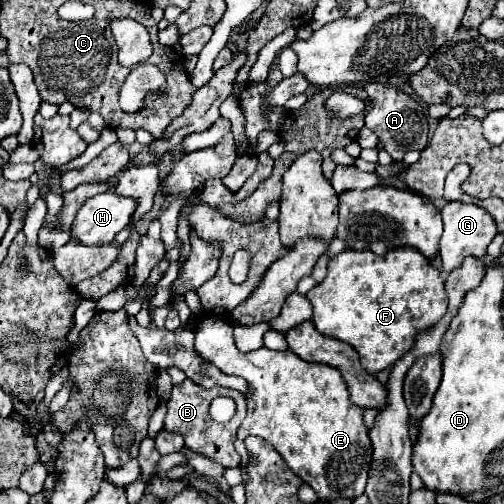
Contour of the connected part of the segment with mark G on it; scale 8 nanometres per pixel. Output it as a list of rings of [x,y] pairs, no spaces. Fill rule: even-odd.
[[[449,201],[441,209],[441,217],[443,217],[443,227],[445,227],[441,243],[439,243],[439,259],[443,263],[443,271],[451,271],[459,267],[467,255],[483,257],[487,253],[487,245],[497,235],[497,225],[493,217],[487,215],[487,211],[475,203]]]

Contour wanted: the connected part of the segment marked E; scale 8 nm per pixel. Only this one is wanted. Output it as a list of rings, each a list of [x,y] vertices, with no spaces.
[[[207,315],[197,321],[195,327],[195,353],[219,367],[225,375],[239,375],[249,383],[251,393],[247,395],[247,417],[239,427],[237,437],[243,441],[247,435],[257,435],[271,443],[283,461],[295,471],[303,483],[311,485],[319,499],[355,499],[365,491],[367,471],[371,465],[371,441],[367,437],[367,427],[363,423],[363,409],[349,401],[347,385],[337,369],[323,363],[307,363],[299,359],[293,351],[271,351],[257,349],[251,353],[241,353],[233,343],[233,331],[227,317]]]

